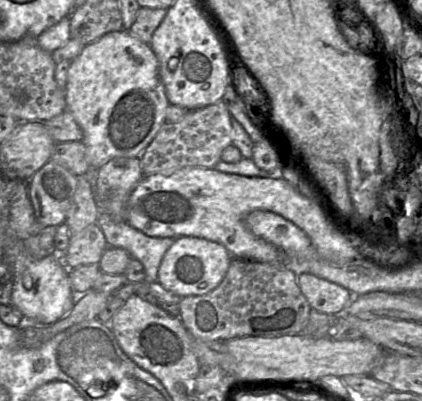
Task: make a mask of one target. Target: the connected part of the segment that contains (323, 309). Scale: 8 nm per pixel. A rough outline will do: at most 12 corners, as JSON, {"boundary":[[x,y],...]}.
{"boundary":[[309,273],[297,282],[310,307],[341,314],[348,289]]}

